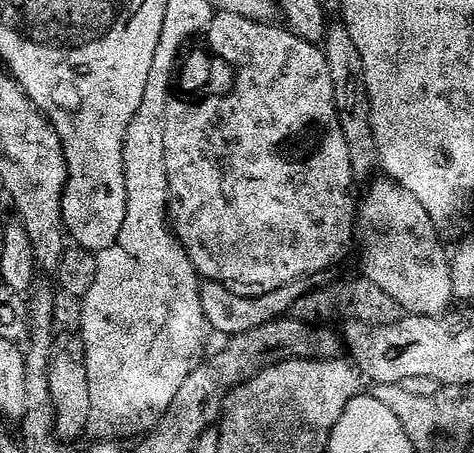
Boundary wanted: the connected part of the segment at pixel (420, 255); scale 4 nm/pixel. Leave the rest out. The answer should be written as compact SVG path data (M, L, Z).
M382 176L379 182L372 183L370 191L363 196L362 203L357 203L356 206L357 253L362 254L361 273L378 285L407 315L429 315L437 311L440 299L449 293L442 254L435 245L434 233L426 217L421 209L418 210L414 197L386 176Z

